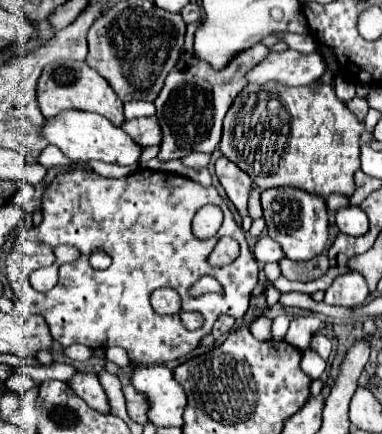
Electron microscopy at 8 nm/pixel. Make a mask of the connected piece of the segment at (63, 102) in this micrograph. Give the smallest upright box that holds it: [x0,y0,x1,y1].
[37,59,125,125]

